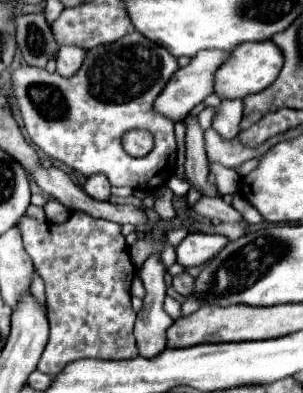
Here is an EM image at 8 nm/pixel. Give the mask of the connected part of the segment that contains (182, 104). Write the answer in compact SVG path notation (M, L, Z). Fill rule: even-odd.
M208 51L208 53L198 53L186 67L178 69L172 79L168 81L166 89L160 93L160 97L156 99L154 107L158 113L164 113L166 117L172 117L174 121L182 121L186 113L192 111L192 107L196 107L198 103L202 103L208 95L214 93L214 73L220 69L220 65L230 57L230 53L216 53L216 51Z

